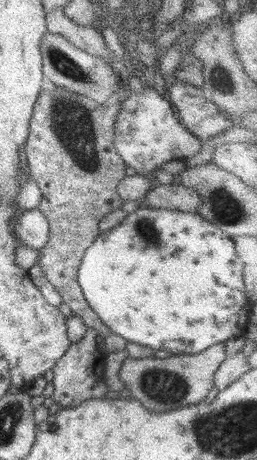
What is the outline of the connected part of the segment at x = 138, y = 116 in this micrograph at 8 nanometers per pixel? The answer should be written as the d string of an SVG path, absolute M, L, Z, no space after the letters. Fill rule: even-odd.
M135 86L129 90L129 96L123 101L123 106L117 117L115 117L115 150L121 156L121 160L126 166L131 166L137 174L151 177L153 170L161 166L165 162L173 159L187 159L201 150L203 142L194 134L191 134L185 128L180 119L173 113L171 103L166 97L165 92L155 92L153 88L147 86Z

